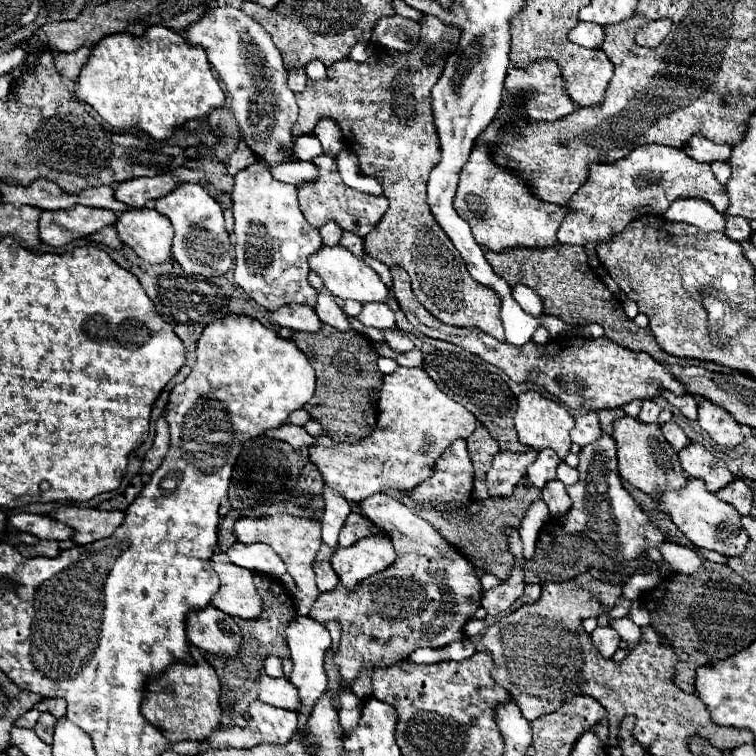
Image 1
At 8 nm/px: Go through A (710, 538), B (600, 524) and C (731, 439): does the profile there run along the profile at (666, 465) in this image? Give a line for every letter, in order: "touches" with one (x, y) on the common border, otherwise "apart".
A: touches (672, 490)
B: touches (616, 456)
C: apart

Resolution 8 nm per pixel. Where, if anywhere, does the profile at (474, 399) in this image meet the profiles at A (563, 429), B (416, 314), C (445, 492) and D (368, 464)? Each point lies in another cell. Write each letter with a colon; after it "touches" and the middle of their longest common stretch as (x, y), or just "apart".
A: touches (515, 428)
B: touches (482, 358)
C: apart
D: touches (448, 395)

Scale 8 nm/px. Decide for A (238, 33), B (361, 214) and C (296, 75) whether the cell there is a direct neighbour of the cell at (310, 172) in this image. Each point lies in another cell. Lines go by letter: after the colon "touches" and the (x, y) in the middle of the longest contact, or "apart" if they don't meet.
A: touches (283, 162)
B: touches (313, 178)
C: apart

